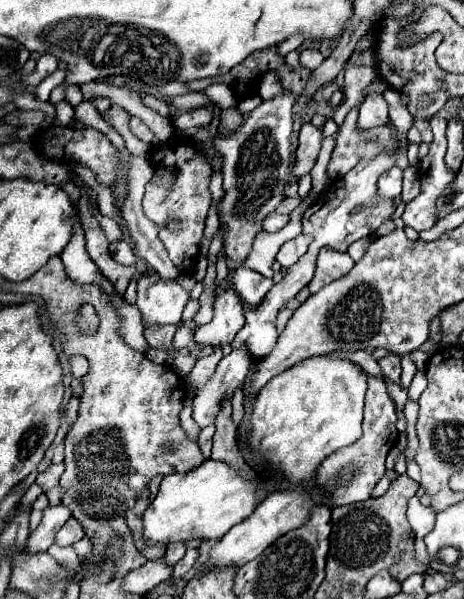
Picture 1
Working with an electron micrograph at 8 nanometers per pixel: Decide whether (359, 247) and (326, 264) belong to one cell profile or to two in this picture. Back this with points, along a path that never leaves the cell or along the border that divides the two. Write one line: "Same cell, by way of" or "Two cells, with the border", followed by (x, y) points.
Two cells, with the border (347, 252), (348, 255), (350, 255), (350, 257), (354, 260), (354, 263)

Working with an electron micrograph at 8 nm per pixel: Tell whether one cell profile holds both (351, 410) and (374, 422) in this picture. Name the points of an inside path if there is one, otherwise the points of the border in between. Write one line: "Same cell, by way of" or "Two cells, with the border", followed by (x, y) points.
Two cells, with the border (314, 479), (318, 466), (329, 455), (332, 455), (332, 452), (347, 447), (347, 445), (352, 445), (362, 435), (364, 400), (368, 389), (368, 376)

